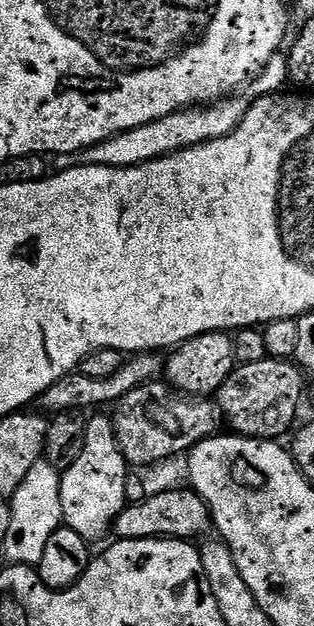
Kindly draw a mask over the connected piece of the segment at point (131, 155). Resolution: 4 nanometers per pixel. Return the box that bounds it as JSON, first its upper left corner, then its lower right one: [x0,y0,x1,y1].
[56,54,289,169]

